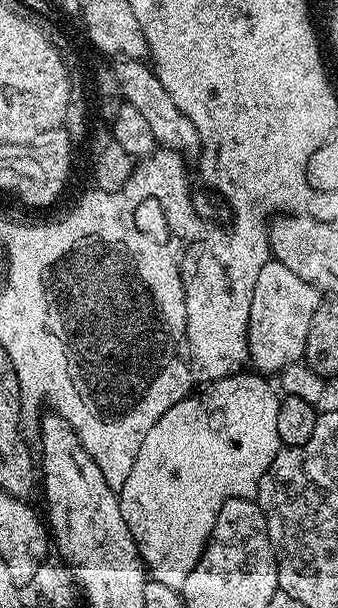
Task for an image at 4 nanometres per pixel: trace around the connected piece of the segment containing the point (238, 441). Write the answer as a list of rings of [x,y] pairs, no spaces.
[[[259,373],[227,375],[187,395],[178,405],[166,409],[158,421],[146,433],[138,457],[134,457],[134,469],[126,477],[126,485],[118,488],[122,517],[130,529],[144,560],[147,574],[162,585],[180,591],[186,585],[186,577],[198,565],[204,547],[214,529],[218,509],[231,499],[252,499],[260,490],[260,482],[270,469],[282,444],[278,437],[278,411],[281,396],[267,378]]]

